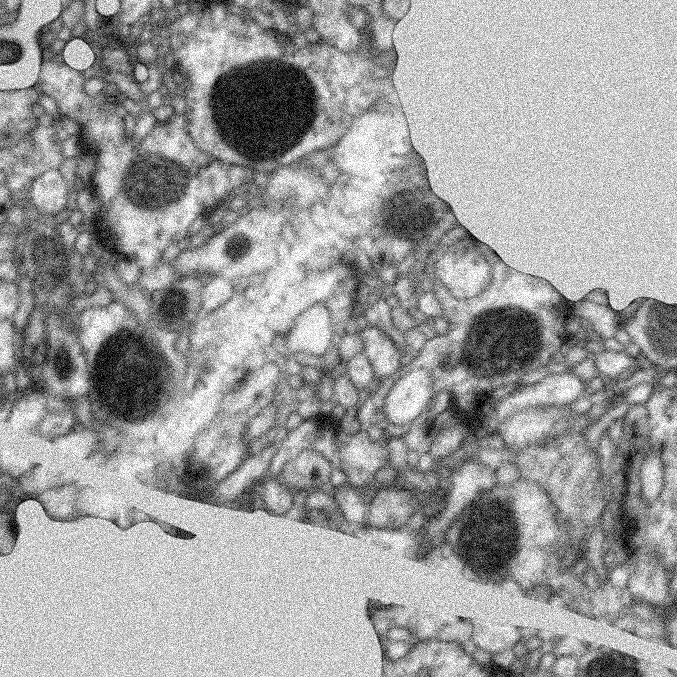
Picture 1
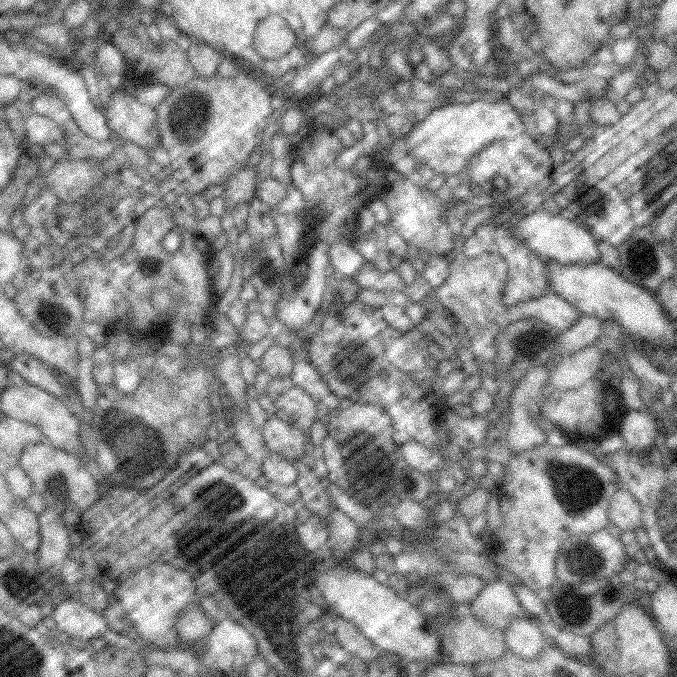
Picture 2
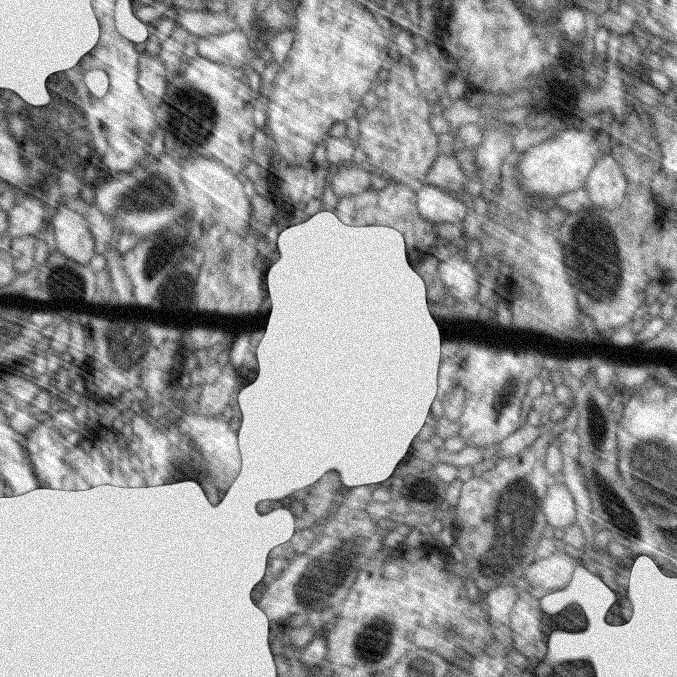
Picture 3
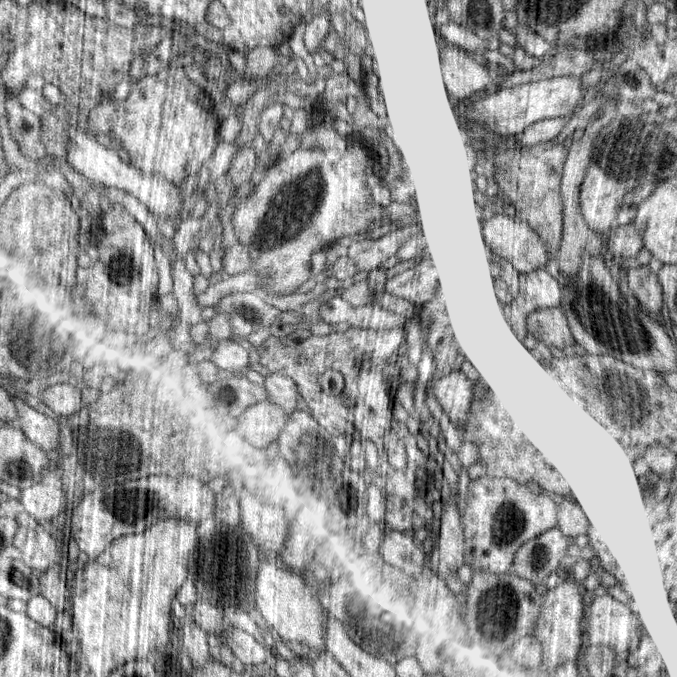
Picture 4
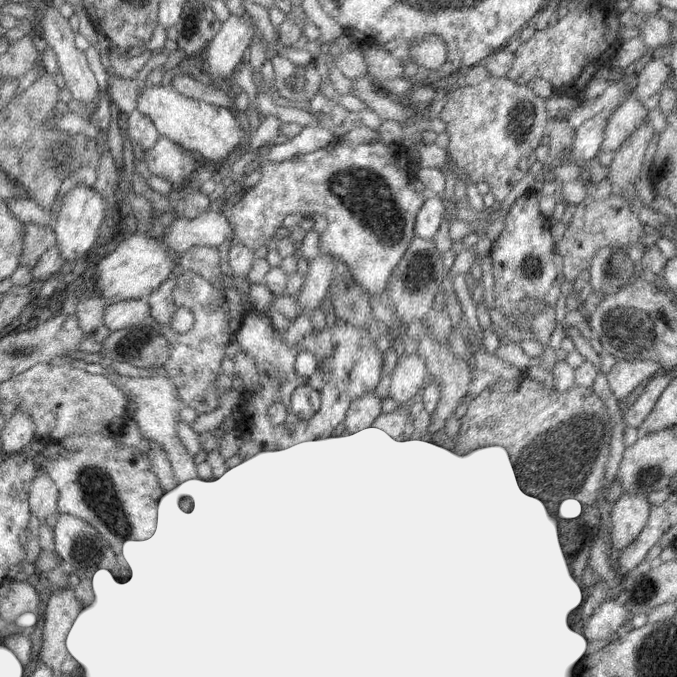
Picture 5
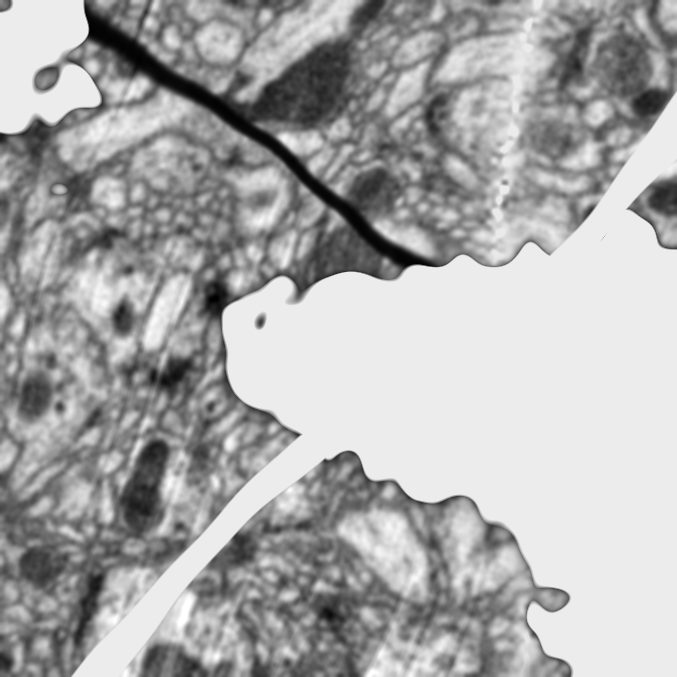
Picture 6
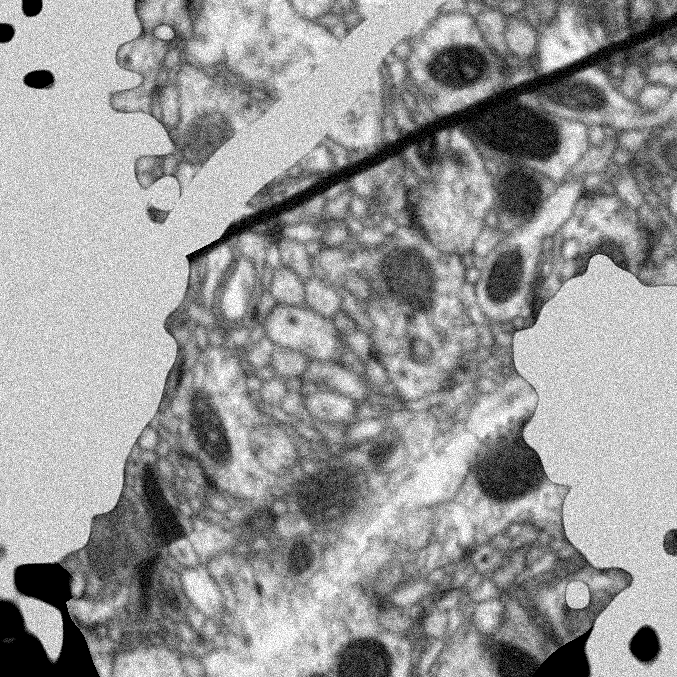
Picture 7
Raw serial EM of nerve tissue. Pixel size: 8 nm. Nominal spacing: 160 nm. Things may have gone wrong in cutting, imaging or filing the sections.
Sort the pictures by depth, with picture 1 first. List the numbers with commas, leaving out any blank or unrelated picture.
1, 7, 3, 6, 2, 5, 4

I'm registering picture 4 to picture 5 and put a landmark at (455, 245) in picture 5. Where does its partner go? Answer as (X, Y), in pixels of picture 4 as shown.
(199, 277)

